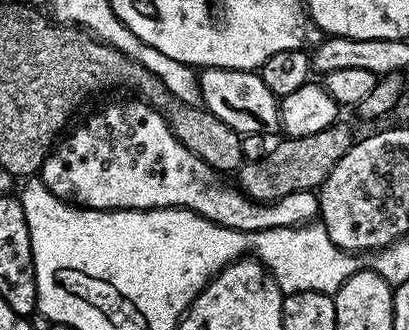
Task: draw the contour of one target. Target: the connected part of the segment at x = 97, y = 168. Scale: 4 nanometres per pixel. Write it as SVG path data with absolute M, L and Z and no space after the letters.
M140 99L129 100L133 101L113 101L103 106L98 113L91 114L82 125L74 124L49 150L39 176L55 196L86 209L189 209L204 221L215 223L222 229L244 233L257 233L260 229L292 229L312 222L318 216L319 197L310 190L284 195L273 204L253 201L236 184L228 185L225 182L228 180L223 179L216 169L203 163L199 155L187 151L187 147L183 147L183 143L179 143L174 135L168 119L154 105L148 105Z

